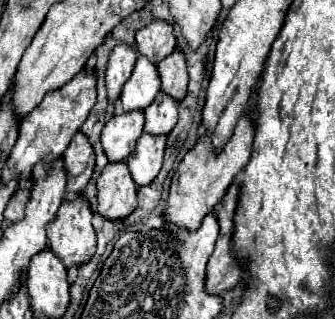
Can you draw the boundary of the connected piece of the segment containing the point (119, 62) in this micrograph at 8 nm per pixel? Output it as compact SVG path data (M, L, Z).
M117 45L111 51L109 65L107 65L107 95L109 101L115 103L119 99L119 93L123 91L123 85L127 83L127 77L131 77L131 69L135 67L137 53L129 45Z

